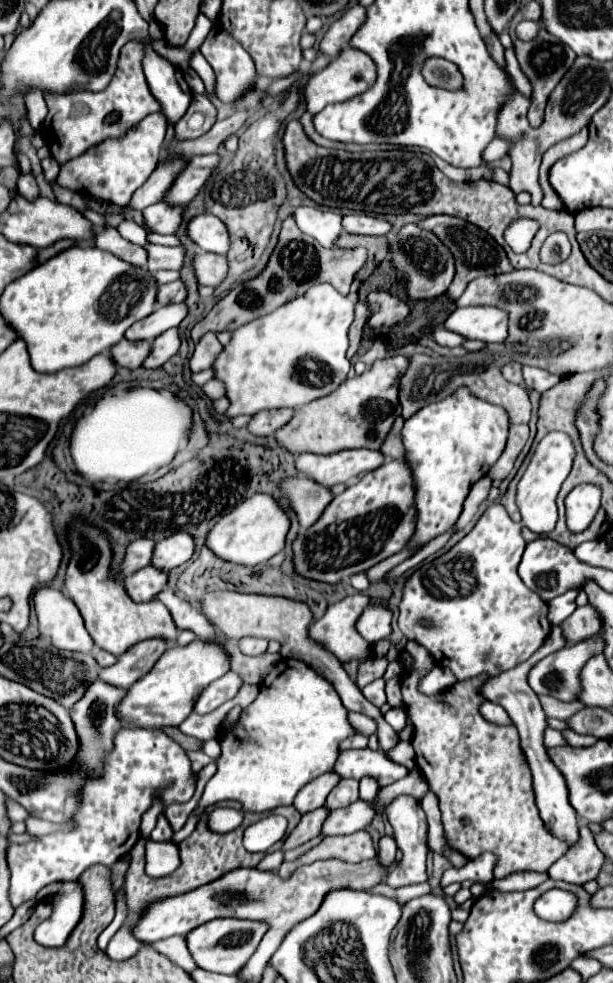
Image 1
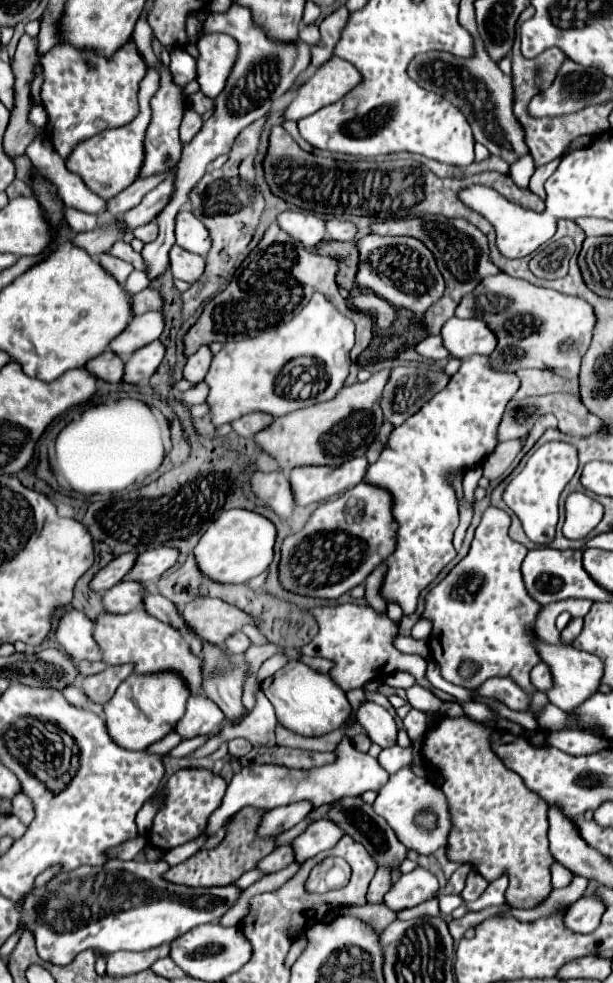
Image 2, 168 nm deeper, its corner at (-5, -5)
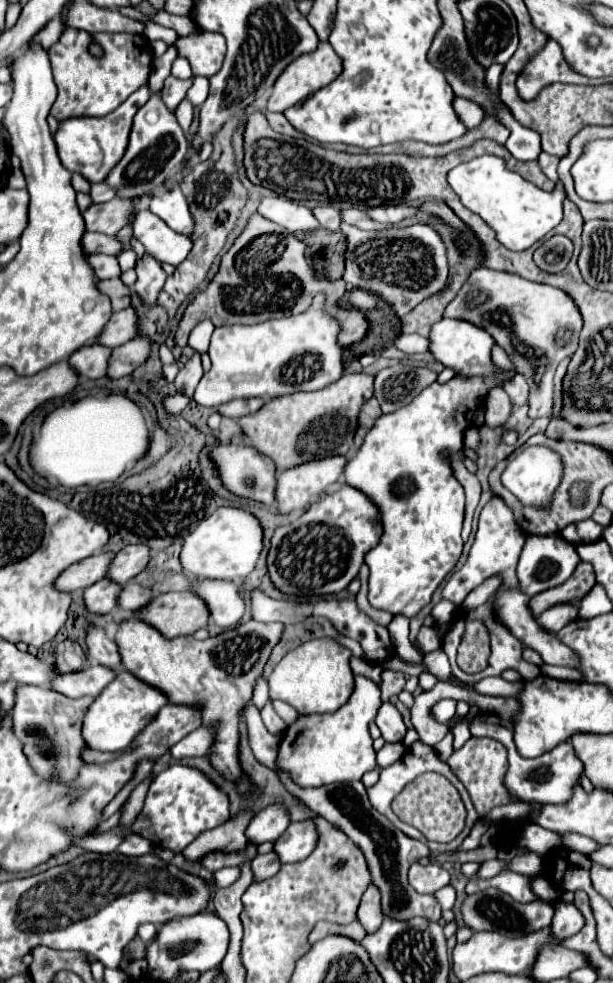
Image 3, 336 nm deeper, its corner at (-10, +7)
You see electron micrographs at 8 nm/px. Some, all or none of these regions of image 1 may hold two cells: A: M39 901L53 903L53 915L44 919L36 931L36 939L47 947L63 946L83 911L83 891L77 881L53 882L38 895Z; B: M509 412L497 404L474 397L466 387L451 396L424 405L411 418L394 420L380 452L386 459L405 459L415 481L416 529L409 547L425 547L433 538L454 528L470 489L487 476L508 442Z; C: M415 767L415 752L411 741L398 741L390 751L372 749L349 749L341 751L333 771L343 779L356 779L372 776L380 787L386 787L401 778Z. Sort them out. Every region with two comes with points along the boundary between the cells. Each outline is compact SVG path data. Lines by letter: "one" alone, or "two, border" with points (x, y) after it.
A: one
B: two, border (405, 419), (401, 430), (405, 458)
C: two, border (385, 751), (390, 758), (402, 764), (408, 771)

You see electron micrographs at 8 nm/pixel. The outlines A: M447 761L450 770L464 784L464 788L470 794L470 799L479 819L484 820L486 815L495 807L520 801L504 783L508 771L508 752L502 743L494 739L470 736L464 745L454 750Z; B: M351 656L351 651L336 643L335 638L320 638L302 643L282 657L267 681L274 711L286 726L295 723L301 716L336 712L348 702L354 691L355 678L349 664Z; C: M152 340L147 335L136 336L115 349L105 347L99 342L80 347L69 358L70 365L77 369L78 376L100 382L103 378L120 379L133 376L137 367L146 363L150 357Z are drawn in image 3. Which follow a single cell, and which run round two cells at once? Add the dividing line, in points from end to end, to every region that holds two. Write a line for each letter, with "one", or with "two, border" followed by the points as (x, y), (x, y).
A: one
B: two, border (273, 700), (279, 699), (287, 702), (300, 716)
C: two, border (111, 349), (111, 355), (107, 364), (107, 377)

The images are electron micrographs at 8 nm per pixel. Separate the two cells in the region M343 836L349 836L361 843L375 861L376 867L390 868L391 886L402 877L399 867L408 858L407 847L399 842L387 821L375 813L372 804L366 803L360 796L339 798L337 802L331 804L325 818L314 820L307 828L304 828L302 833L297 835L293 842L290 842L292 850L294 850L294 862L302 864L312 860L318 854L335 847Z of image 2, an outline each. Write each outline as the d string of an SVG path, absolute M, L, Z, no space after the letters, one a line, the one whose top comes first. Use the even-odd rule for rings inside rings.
M345 796L339 798L337 802L331 804L325 818L337 825L345 833L345 836L358 841L367 849L376 867L388 867L391 871L391 886L396 880L402 877L399 867L407 857L407 847L404 847L399 839L397 839L393 829L388 825L387 821L375 813L372 804L366 803L360 796Z
M323 818L312 821L312 823L290 842L294 850L294 862L305 863L328 851L342 840L345 833L339 826L334 825L329 819Z

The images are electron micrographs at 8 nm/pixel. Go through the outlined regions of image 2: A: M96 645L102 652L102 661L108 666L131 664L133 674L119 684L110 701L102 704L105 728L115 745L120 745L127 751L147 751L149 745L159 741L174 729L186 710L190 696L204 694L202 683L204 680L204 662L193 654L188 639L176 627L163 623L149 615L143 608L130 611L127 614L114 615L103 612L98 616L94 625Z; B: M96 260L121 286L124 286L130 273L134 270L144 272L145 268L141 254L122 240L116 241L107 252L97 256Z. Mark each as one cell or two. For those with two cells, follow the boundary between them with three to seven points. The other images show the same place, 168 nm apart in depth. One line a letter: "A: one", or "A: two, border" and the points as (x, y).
A: two, border (133, 674), (161, 671), (175, 672), (187, 685), (190, 695)
B: two, border (105, 252), (128, 262), (134, 269)

